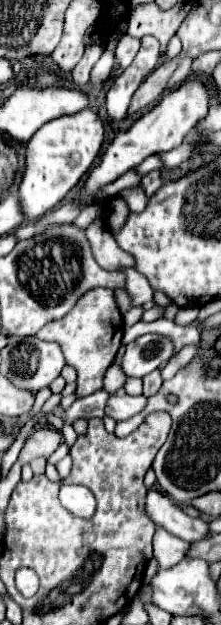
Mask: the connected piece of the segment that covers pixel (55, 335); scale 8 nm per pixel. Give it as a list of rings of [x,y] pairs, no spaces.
[[[96,287],[96,289],[86,291],[76,301],[72,311],[68,311],[62,319],[46,323],[38,331],[36,337],[44,339],[44,341],[56,341],[62,345],[62,353],[64,353],[68,365],[72,365],[78,371],[76,395],[86,397],[86,395],[90,395],[102,387],[104,371],[112,365],[116,351],[122,345],[120,343],[122,331],[124,331],[124,323],[122,323],[120,311],[114,305],[114,291]]]

